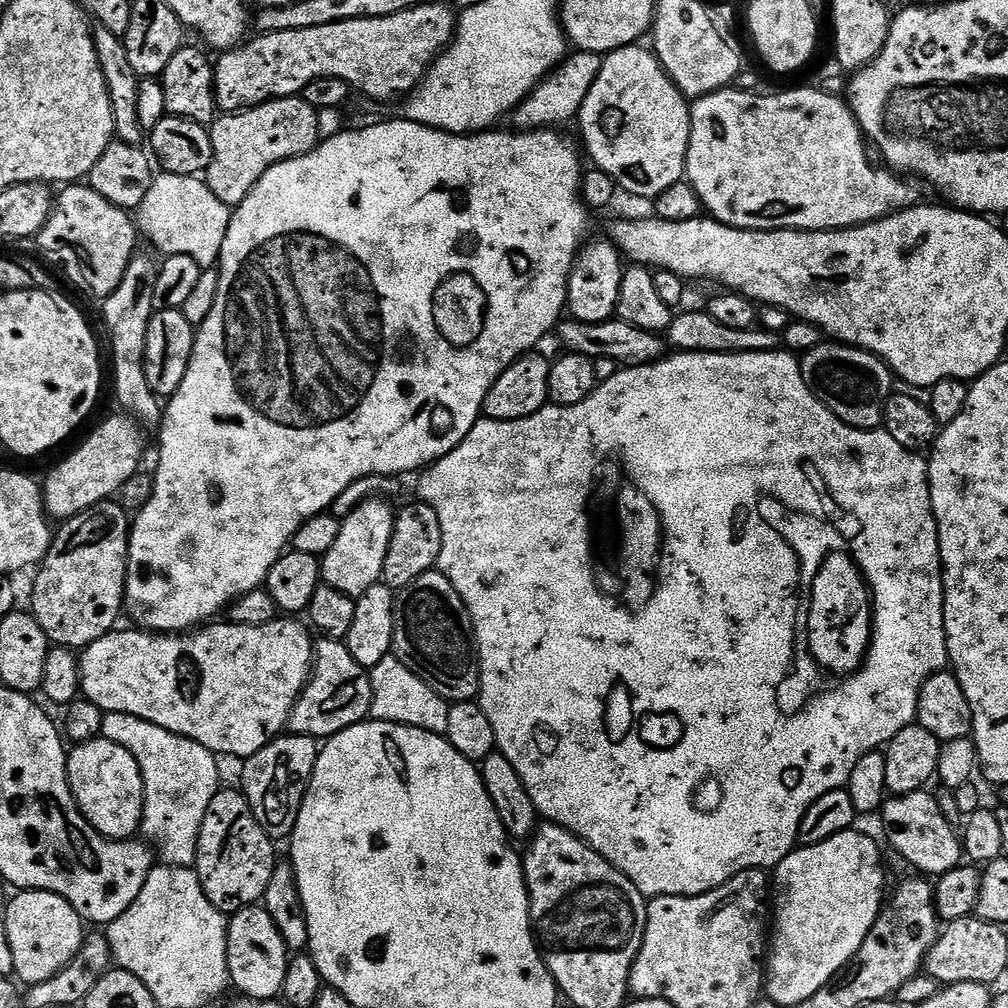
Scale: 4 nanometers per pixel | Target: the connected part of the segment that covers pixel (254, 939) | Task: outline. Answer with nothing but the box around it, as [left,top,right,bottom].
[228,906,290,1000]

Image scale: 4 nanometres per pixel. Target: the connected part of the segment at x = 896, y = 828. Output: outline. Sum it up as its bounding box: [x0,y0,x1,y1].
[878,790,962,878]

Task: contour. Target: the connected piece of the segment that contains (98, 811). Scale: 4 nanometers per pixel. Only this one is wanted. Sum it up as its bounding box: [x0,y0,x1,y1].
[68,738,144,840]

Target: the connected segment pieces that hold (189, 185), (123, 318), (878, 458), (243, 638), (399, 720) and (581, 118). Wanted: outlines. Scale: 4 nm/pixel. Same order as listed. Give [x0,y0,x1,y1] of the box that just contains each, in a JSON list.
[[138,172,232,270],[103,254,162,429],[419,350,949,898],[79,618,314,758],[369,655,449,735],[578,46,692,198]]

